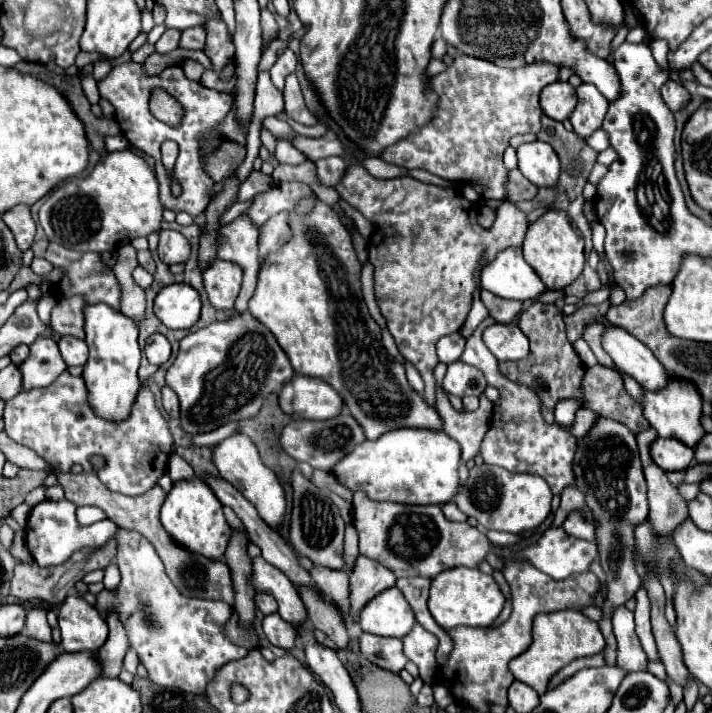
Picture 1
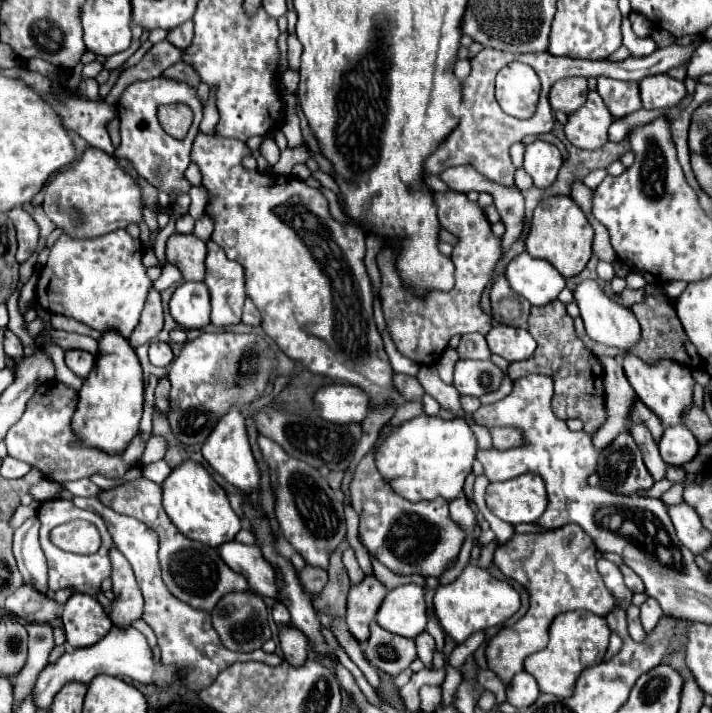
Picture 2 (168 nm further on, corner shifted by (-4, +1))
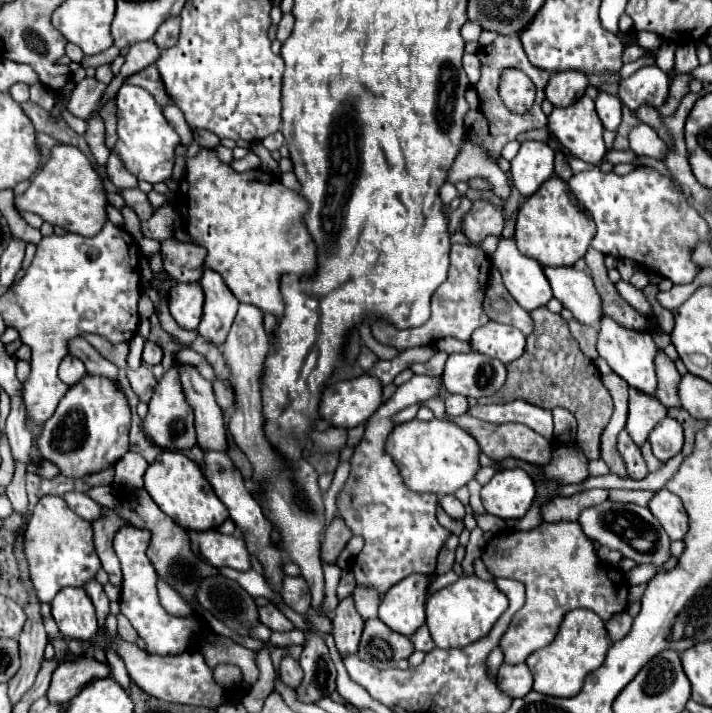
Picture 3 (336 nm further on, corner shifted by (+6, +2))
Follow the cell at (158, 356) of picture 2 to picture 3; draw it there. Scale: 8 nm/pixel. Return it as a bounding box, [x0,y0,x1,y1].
[142,342,164,366]

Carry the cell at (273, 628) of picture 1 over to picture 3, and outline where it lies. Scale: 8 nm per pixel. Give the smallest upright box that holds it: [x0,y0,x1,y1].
[280,656,304,688]

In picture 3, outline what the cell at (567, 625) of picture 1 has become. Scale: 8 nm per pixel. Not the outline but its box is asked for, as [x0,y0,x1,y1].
[526,608,610,696]

